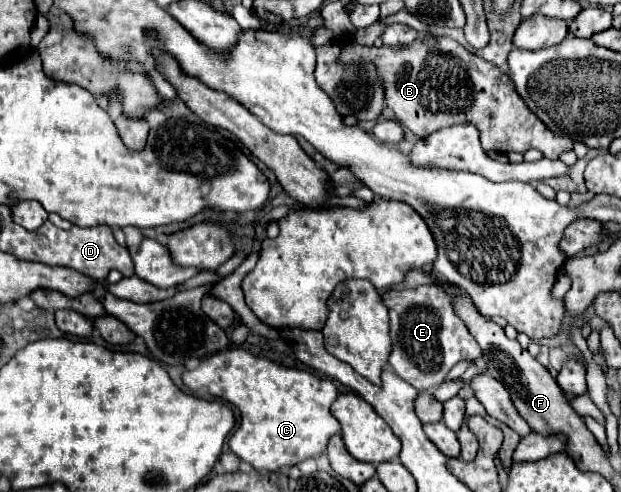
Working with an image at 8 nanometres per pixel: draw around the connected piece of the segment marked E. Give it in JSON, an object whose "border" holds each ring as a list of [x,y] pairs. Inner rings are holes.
{"border":[[[423,284],[405,290],[387,290],[383,302],[389,310],[389,334],[393,350],[389,354],[389,366],[405,382],[421,390],[431,390],[445,382],[449,370],[459,360],[477,360],[481,350],[467,326],[455,316],[451,298],[433,284]]]}

